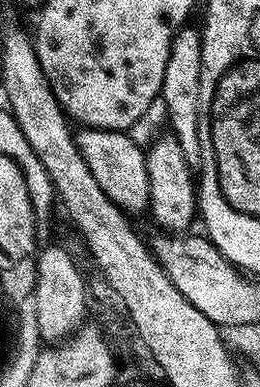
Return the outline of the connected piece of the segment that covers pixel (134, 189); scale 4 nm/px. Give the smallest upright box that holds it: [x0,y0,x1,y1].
[74,128,150,216]

